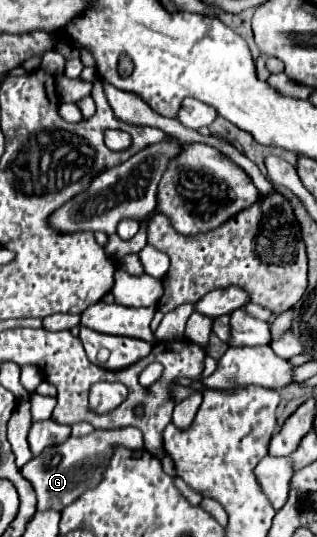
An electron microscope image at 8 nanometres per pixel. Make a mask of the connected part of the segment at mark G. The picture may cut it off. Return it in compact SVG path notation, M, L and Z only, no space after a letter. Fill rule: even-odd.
M115 428L115 430L93 430L87 436L75 438L69 436L67 442L59 446L49 446L43 450L43 454L35 456L31 462L27 462L21 468L23 478L27 478L37 492L37 510L63 510L73 500L77 500L83 492L97 486L101 482L101 474L105 470L105 464L111 456L111 446L125 446L125 448L137 448L137 432L127 428Z

